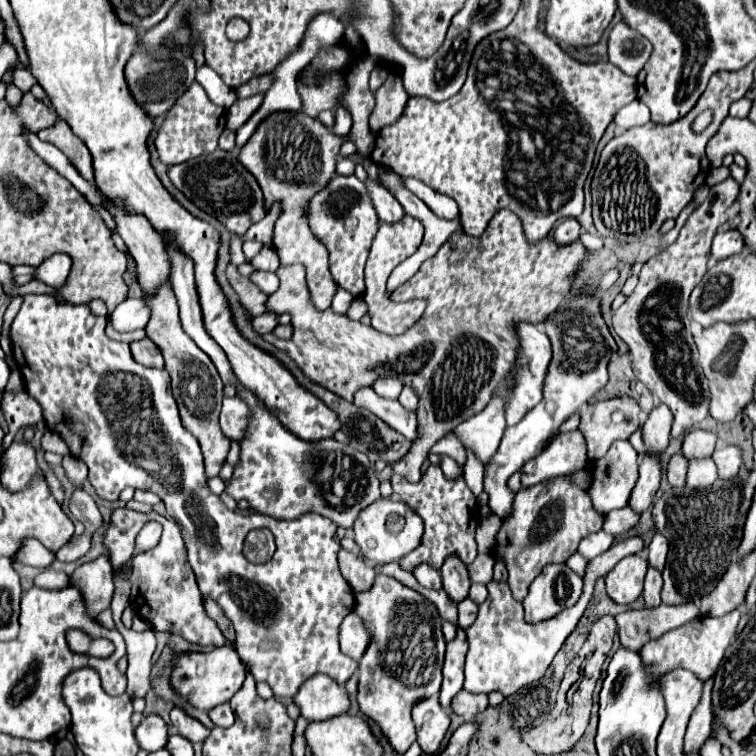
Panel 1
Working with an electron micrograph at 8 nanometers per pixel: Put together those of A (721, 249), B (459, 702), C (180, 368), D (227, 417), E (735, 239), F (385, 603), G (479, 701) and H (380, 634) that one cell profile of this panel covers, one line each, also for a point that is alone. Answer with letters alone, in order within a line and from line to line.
A E
B G
C
D
F H

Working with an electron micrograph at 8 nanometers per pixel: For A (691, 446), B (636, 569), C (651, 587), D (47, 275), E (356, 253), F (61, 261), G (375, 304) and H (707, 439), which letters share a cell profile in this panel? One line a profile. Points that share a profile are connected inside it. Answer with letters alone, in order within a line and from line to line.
A H
B
C
D F
E
G

